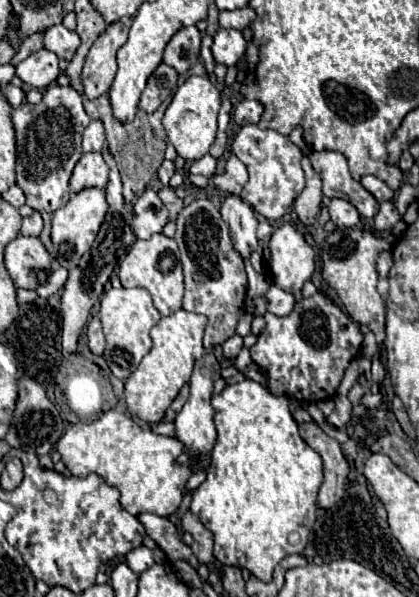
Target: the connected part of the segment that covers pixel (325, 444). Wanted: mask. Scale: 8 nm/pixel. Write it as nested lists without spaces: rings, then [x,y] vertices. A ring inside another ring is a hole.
[[[314,421],[300,423],[300,437],[322,457],[324,483],[318,493],[318,507],[330,509],[344,495],[344,483],[348,481],[350,463],[346,461],[340,443],[328,437]]]

